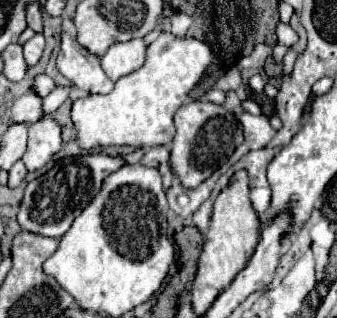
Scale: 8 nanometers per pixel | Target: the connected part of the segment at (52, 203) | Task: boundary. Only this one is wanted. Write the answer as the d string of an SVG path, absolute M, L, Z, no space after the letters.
M87 153L79 157L65 157L57 161L43 177L27 183L25 197L21 201L21 211L17 215L19 225L25 231L39 233L45 237L63 237L71 227L73 219L89 205L91 197L99 193L103 181L125 165L121 155L103 155L103 153Z

